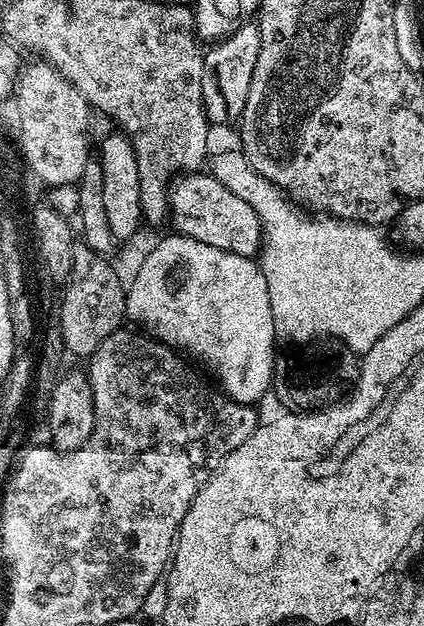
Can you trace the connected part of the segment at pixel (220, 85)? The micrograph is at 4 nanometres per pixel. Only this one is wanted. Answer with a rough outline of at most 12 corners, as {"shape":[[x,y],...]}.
{"shape":[[249,20],[211,43],[202,104],[213,127],[239,123],[260,33]]}

